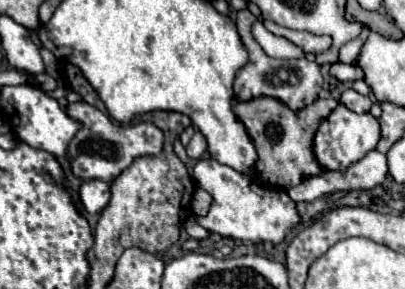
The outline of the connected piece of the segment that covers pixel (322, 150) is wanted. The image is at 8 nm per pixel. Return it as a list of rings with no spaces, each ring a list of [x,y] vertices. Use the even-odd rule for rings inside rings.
[[[338,105],[318,127],[314,139],[314,153],[322,167],[330,171],[344,171],[352,163],[360,161],[368,151],[376,147],[380,139],[380,125],[370,113],[354,113],[348,111],[344,105]]]

